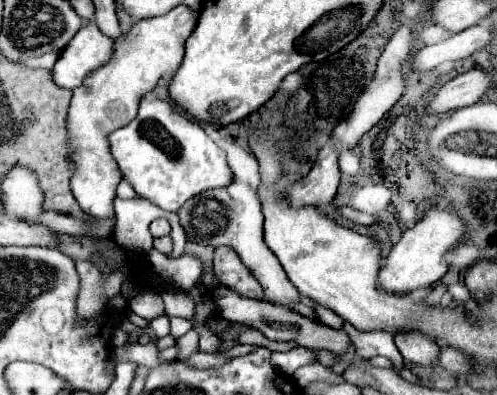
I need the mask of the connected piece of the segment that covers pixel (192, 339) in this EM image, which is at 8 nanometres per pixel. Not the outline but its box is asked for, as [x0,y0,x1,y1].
[177,330,199,360]

